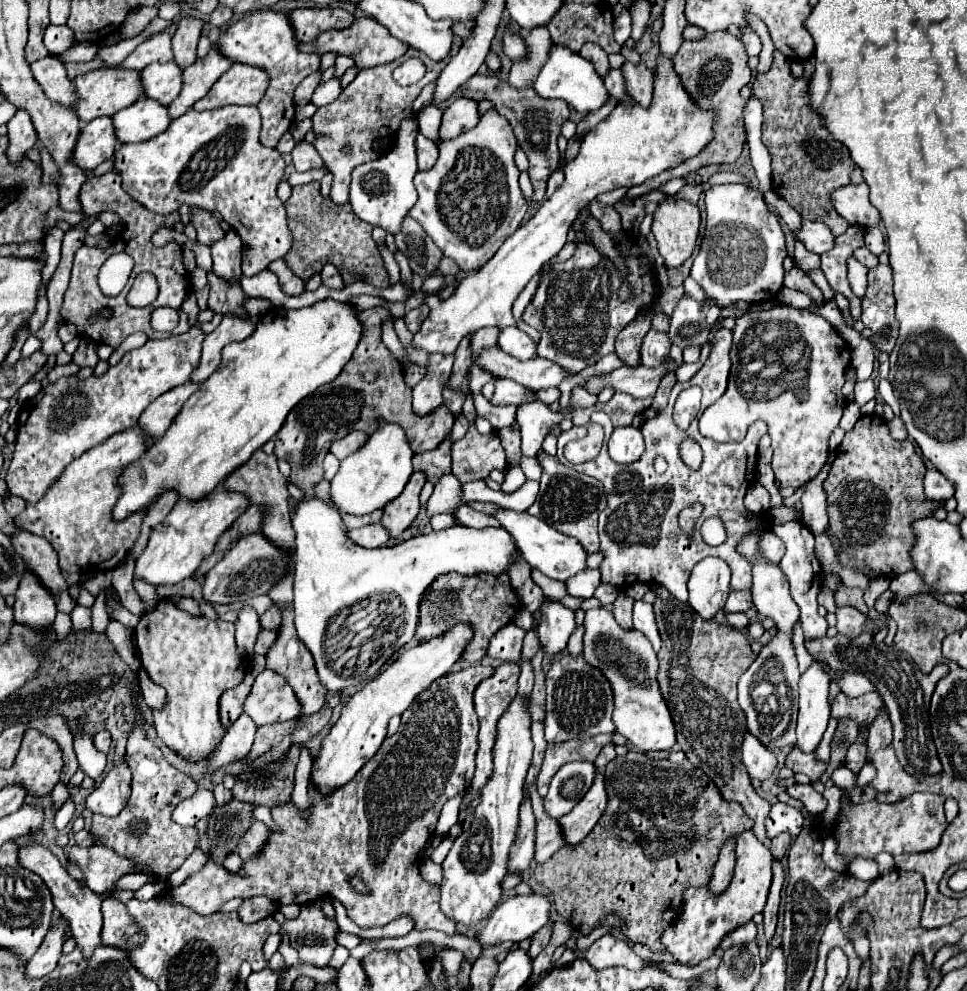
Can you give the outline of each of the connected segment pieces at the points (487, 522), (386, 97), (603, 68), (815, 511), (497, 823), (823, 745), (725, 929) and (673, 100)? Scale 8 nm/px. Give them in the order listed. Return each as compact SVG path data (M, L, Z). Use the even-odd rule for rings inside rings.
M468 505L460 506L455 511L454 516L460 523L476 529L482 529L488 526L500 526L498 520L492 515L486 515L482 512L478 512Z
M456 35L450 55L434 61L430 57L426 57L426 53L418 51L418 49L408 49L408 53L404 55L408 57L420 57L426 65L426 75L412 87L400 87L394 79L392 79L392 71L394 67L398 67L404 57L386 63L386 65L378 65L378 67L370 67L370 69L360 69L360 73L356 75L356 79L342 89L340 97L326 105L326 107L318 107L318 111L312 117L314 123L314 133L316 133L316 141L314 147L320 153L324 165L332 171L334 181L332 181L332 201L334 203L348 203L348 183L350 183L350 169L354 169L354 165L360 165L362 161L370 161L374 157L380 157L380 153L376 153L372 149L372 141L378 137L386 137L386 135L394 135L402 117L412 115L410 111L410 101L414 101L414 97L422 91L424 85L428 85L430 81L434 81L438 77L438 73L446 67L446 63L450 61L450 57L454 57L458 51L462 49L462 39ZM342 145L350 145L350 153L342 155Z
M586 43L586 45L582 45L580 55L582 55L582 57L586 57L586 59L590 59L590 61L594 63L594 67L596 67L596 71L598 71L598 75L600 75L600 77L604 77L604 75L608 73L608 69L610 69L608 53L606 53L600 45Z
M828 465L820 471L818 477L806 483L806 491L802 495L802 521L804 525L814 533L822 535L826 525L828 525L828 515L826 515L826 493L822 489L822 483L828 475Z
M516 695L498 721L494 743L494 771L480 789L480 803L474 809L470 829L466 829L452 845L442 863L444 879L440 887L440 909L460 927L472 927L486 919L502 897L502 879L508 875L510 849L518 831L518 809L524 797L524 777L532 763L530 741L530 699Z
M830 717L828 727L816 750L818 760L829 762L830 753L831 753L830 743L831 743L832 737L834 735L834 732L837 729L838 723L839 723L838 720Z
M744 831L738 835L736 839L736 867L734 867L734 875L730 885L726 887L726 891L722 893L714 893L710 889L710 883L700 885L700 887L686 887L684 895L682 895L682 913L678 917L678 921L670 923L660 937L660 943L666 947L666 951L670 951L680 963L684 965L698 965L702 959L708 959L716 947L722 943L722 939L726 935L730 935L734 929L738 929L740 925L752 921L752 917L756 913L762 913L764 905L766 905L766 897L768 897L768 889L770 889L770 881L772 881L772 853L770 849L766 849L752 831Z
M658 57L656 71L654 71L654 101L652 101L652 107L642 109L640 105L628 107L628 105L618 103L614 107L614 111L604 121L600 121L590 133L586 133L582 143L580 143L578 157L564 165L564 175L566 175L564 185L550 199L546 199L538 207L538 211L514 235L510 235L504 241L504 245L496 251L496 255L484 267L480 267L478 271L472 271L468 277L464 277L460 281L460 285L456 287L456 291L448 299L440 299L438 295L428 295L424 299L430 305L430 315L428 315L426 321L423 321L420 331L414 333L412 347L422 349L426 353L454 353L458 343L466 335L470 335L470 333L474 333L482 327L502 329L502 327L508 327L508 325L516 325L516 321L512 317L514 301L518 299L518 295L522 293L526 283L542 269L542 265L546 261L550 261L554 255L558 255L558 251L564 247L568 227L576 221L576 215L582 209L582 205L590 203L594 197L598 197L598 193L606 193L606 191L612 191L616 187L640 185L646 179L662 173L664 169L670 169L670 167L682 163L684 159L694 157L706 143L710 143L710 137L712 137L712 111L698 109L690 101L690 95L682 89L680 77L674 71L672 61Z

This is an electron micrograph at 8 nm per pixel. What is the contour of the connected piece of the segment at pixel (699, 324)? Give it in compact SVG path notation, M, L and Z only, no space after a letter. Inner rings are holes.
M682 297L680 303L676 305L673 314L670 317L669 338L672 341L672 345L678 345L680 349L686 349L686 347L702 347L706 341L708 341L708 333L714 325L714 321L720 317L720 307L712 305L712 307L704 307L702 303L690 299L690 297Z

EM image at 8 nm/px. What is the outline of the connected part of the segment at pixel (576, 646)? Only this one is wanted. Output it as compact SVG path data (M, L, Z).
M578 625L576 631L570 635L570 641L568 641L568 651L572 655L580 655L582 653L582 635L584 635L584 625Z

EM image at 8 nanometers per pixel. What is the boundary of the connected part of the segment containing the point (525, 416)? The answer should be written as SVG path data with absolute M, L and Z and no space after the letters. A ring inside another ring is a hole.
M546 403L538 405L520 405L516 413L516 423L520 425L522 435L522 453L536 457L536 451L542 447L542 441L550 429L550 425L560 423L564 415L552 413Z

